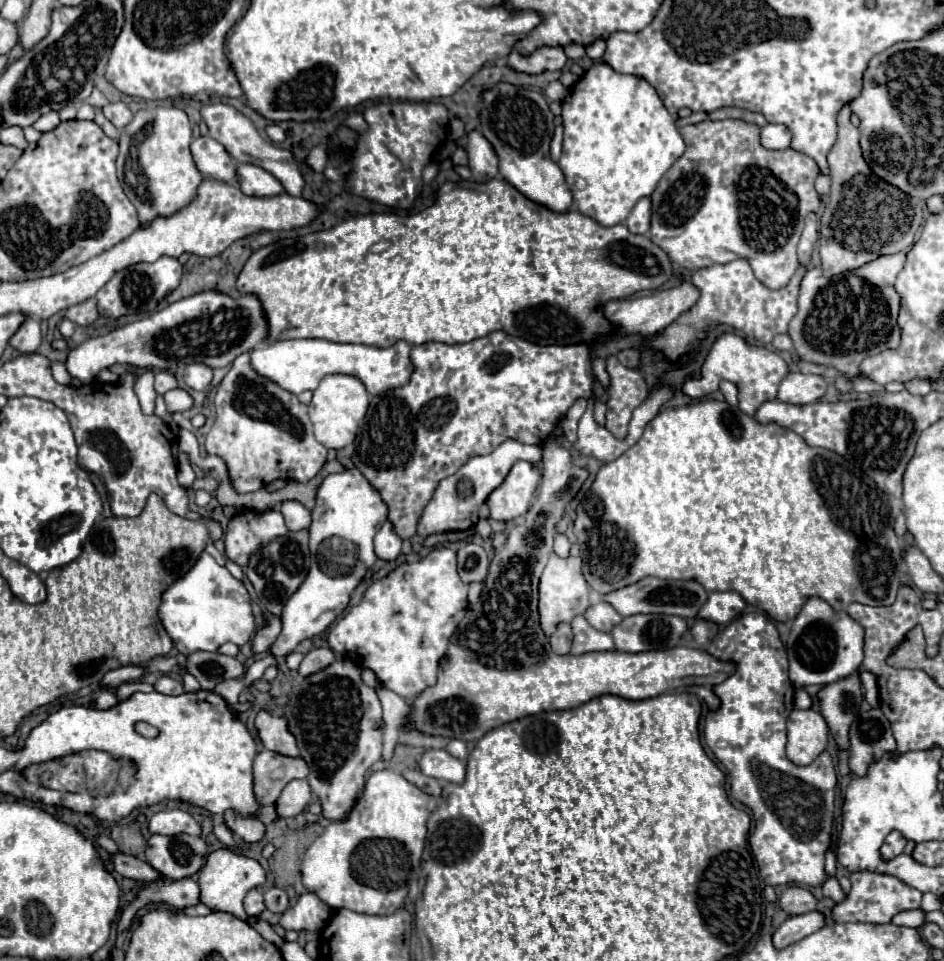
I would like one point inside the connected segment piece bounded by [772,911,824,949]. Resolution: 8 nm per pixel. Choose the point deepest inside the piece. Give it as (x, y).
(793, 929)

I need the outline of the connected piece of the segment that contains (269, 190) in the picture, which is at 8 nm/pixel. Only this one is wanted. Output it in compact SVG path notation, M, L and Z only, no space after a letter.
M238 165L240 189L250 197L276 197L284 193L282 183L256 165Z

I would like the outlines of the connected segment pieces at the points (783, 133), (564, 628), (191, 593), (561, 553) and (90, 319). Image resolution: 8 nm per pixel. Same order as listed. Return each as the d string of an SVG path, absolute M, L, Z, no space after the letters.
M766 125L760 129L760 141L766 149L788 149L790 133L784 125Z
M560 623L556 633L550 637L550 645L558 655L568 655L572 647L572 627L570 623Z
M206 551L180 581L164 591L160 619L172 637L174 647L184 655L196 651L216 651L226 641L242 647L252 639L256 631L246 587L236 581L226 567L220 567Z
M556 535L556 539L554 539L554 553L558 557L570 557L570 541L566 539L566 535Z
M86 299L84 303L78 303L66 311L66 319L70 319L72 323L76 323L80 327L94 323L98 317L100 315L96 311L96 299Z

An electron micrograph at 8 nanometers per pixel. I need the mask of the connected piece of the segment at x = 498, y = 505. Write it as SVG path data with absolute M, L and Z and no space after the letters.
M516 461L504 483L488 497L490 517L496 521L510 521L522 517L540 483L540 469L528 461Z

